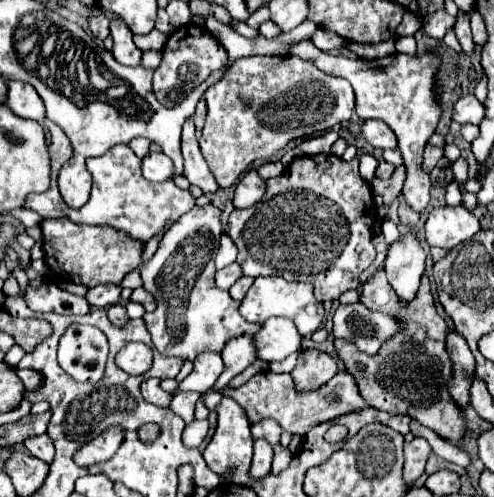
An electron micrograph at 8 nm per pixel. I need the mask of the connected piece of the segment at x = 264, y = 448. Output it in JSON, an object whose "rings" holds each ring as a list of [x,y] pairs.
{"rings":[[[266,439],[254,441],[254,457],[252,457],[252,477],[264,477],[272,467],[272,445]]]}

